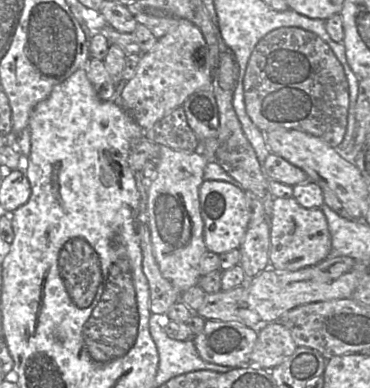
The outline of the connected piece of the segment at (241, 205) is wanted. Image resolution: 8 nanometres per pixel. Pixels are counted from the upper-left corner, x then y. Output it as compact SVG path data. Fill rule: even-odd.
M206 180L199 188L199 202L207 251L220 255L239 248L250 221L246 192L239 185L225 181Z

